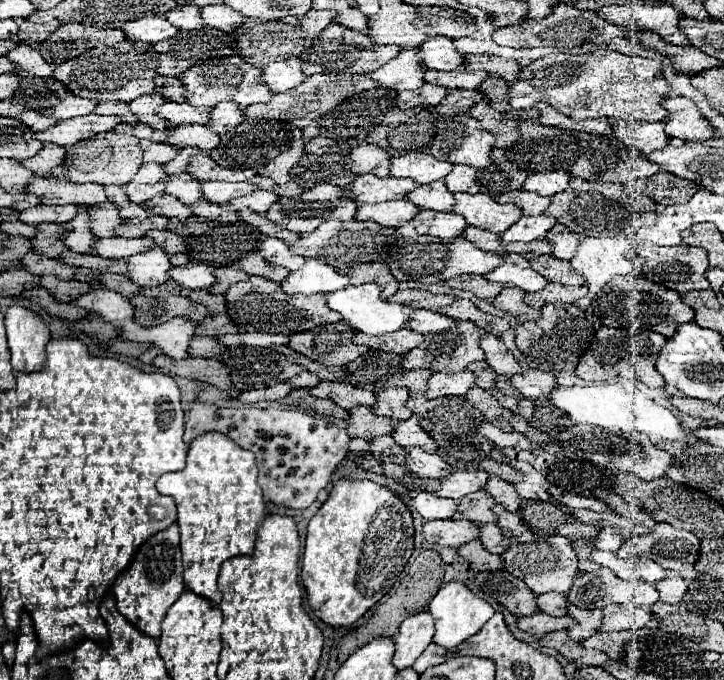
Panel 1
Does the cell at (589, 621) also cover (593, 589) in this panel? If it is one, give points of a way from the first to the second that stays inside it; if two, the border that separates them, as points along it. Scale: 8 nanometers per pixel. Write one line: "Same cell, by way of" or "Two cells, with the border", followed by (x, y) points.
Two cells, with the border (569, 605), (579, 606), (580, 608), (585, 608), (588, 610), (602, 610)

